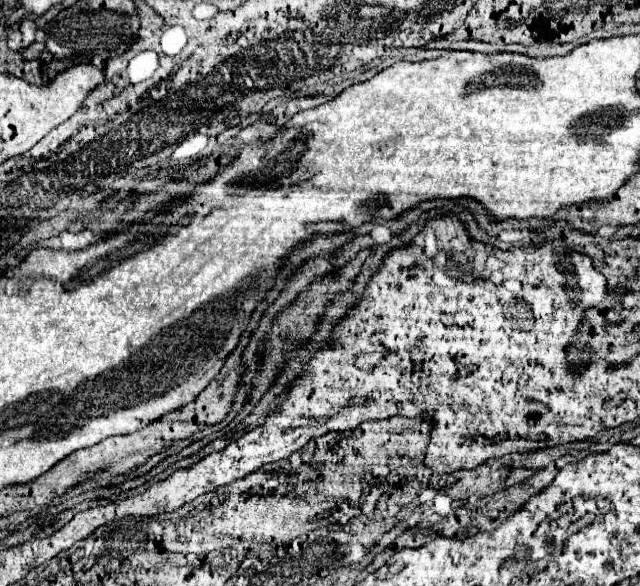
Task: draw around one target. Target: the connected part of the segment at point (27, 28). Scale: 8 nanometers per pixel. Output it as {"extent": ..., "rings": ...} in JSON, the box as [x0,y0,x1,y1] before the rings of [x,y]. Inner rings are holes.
{"extent":[21,19,37,49],"rings":[[[25,19],[25,21],[21,23],[21,33],[23,33],[23,47],[21,47],[21,49],[27,49],[27,47],[35,41],[35,33],[37,33],[35,23],[29,21],[29,19]]]}

